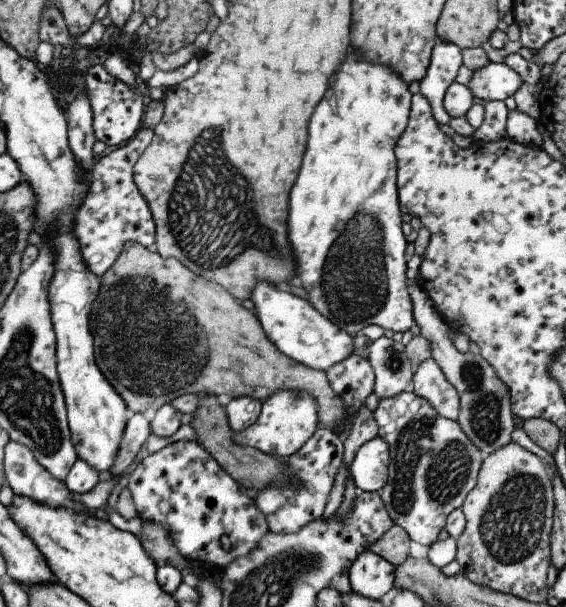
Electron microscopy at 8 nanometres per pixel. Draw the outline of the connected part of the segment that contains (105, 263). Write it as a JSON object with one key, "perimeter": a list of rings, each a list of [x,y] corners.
{"perimeter":[[[143,126],[121,147],[109,149],[93,165],[91,184],[76,212],[74,232],[80,244],[81,256],[89,270],[98,277],[113,266],[125,243],[139,243],[151,252],[156,250],[156,224],[145,197],[134,181],[134,166],[149,146],[154,129]]]}

